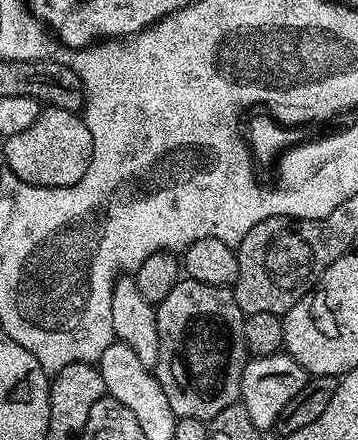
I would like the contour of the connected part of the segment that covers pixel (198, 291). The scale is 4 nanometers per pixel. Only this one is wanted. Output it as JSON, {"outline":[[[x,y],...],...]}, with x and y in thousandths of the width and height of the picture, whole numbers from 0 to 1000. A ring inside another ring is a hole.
{"outline":[[[506,630],[497,632],[492,648],[478,657],[478,666],[466,666],[466,675],[455,675],[455,684],[436,691],[433,705],[439,711],[439,745],[444,748],[444,802],[439,805],[433,850],[444,866],[444,875],[466,893],[466,911],[478,920],[478,930],[486,939],[500,948],[545,948],[547,952],[581,957],[612,939],[623,939],[623,930],[634,930],[648,916],[665,914],[673,905],[679,839],[690,823],[684,768],[679,766],[679,739],[684,736],[687,714],[668,702],[668,693],[656,684],[648,659],[634,652],[567,648],[567,639],[545,639],[525,630]]]}

